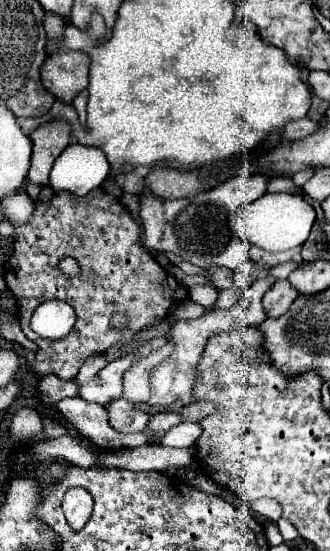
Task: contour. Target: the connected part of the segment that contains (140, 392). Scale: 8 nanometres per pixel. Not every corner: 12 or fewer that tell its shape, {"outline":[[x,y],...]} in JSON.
{"outline":[[172,342],[140,358],[124,374],[126,400],[148,402],[150,370],[172,354]]}

